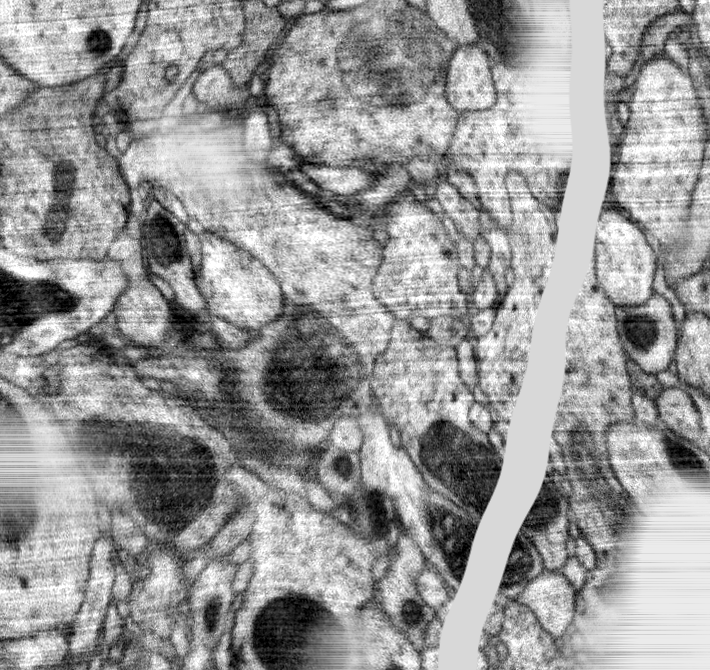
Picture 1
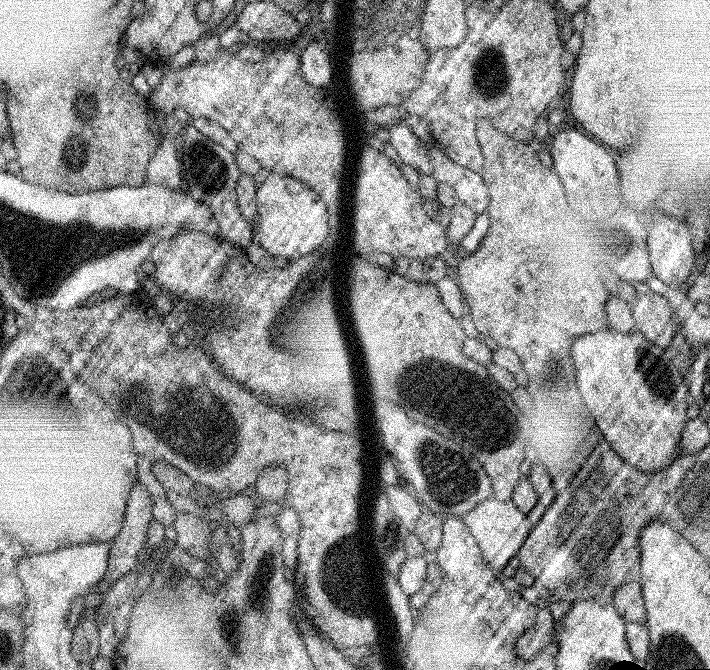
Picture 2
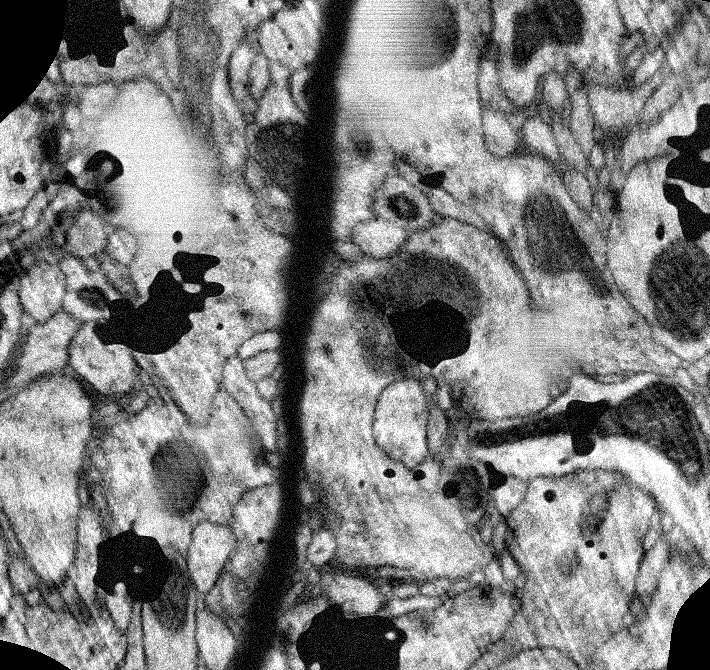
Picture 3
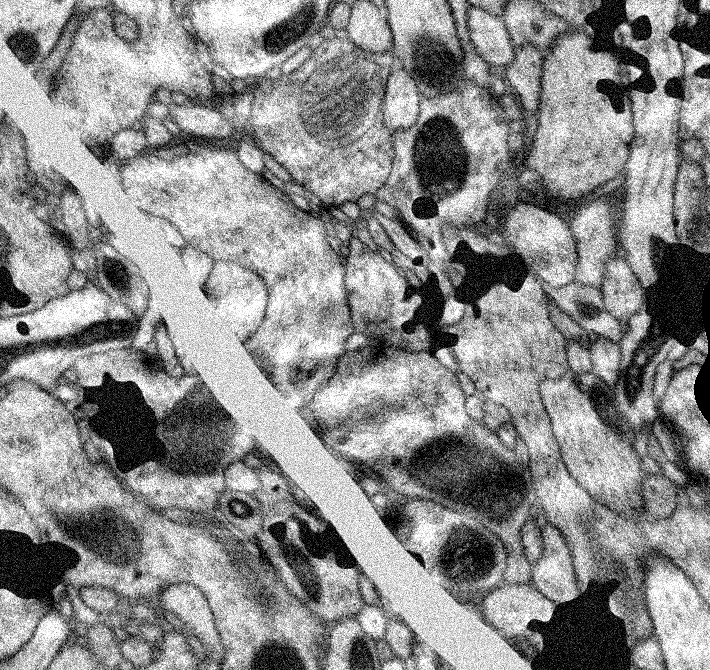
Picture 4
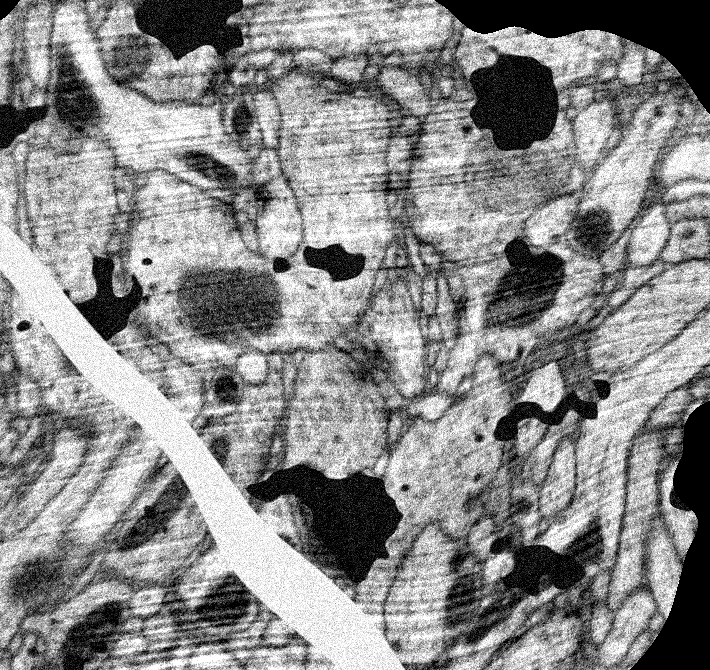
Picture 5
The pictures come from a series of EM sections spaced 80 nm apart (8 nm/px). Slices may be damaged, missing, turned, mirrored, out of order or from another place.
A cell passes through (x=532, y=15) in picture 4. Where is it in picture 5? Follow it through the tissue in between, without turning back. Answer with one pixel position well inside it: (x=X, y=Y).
(x=690, y=242)

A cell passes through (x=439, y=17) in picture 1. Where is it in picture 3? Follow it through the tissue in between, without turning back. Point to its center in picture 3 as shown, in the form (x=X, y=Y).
(x=217, y=645)

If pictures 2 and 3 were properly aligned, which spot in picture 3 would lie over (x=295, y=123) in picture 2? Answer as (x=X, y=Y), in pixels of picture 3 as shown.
(x=367, y=501)

